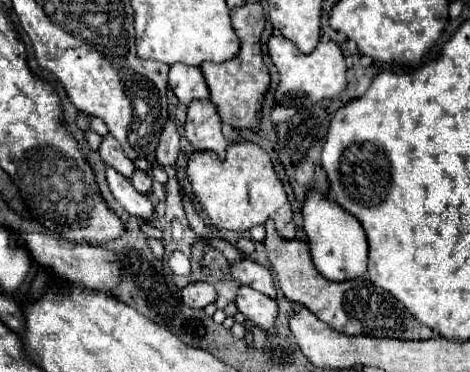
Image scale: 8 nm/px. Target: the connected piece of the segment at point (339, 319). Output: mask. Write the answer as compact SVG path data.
M273 221L265 223L265 253L271 261L271 267L279 279L279 289L283 295L313 311L321 321L325 321L335 331L347 335L371 335L371 337L393 337L393 339L431 339L433 331L425 325L419 325L399 301L395 301L383 289L377 289L367 279L355 279L345 283L331 283L323 279L309 255L309 247L305 241L299 239L281 239L275 235Z

